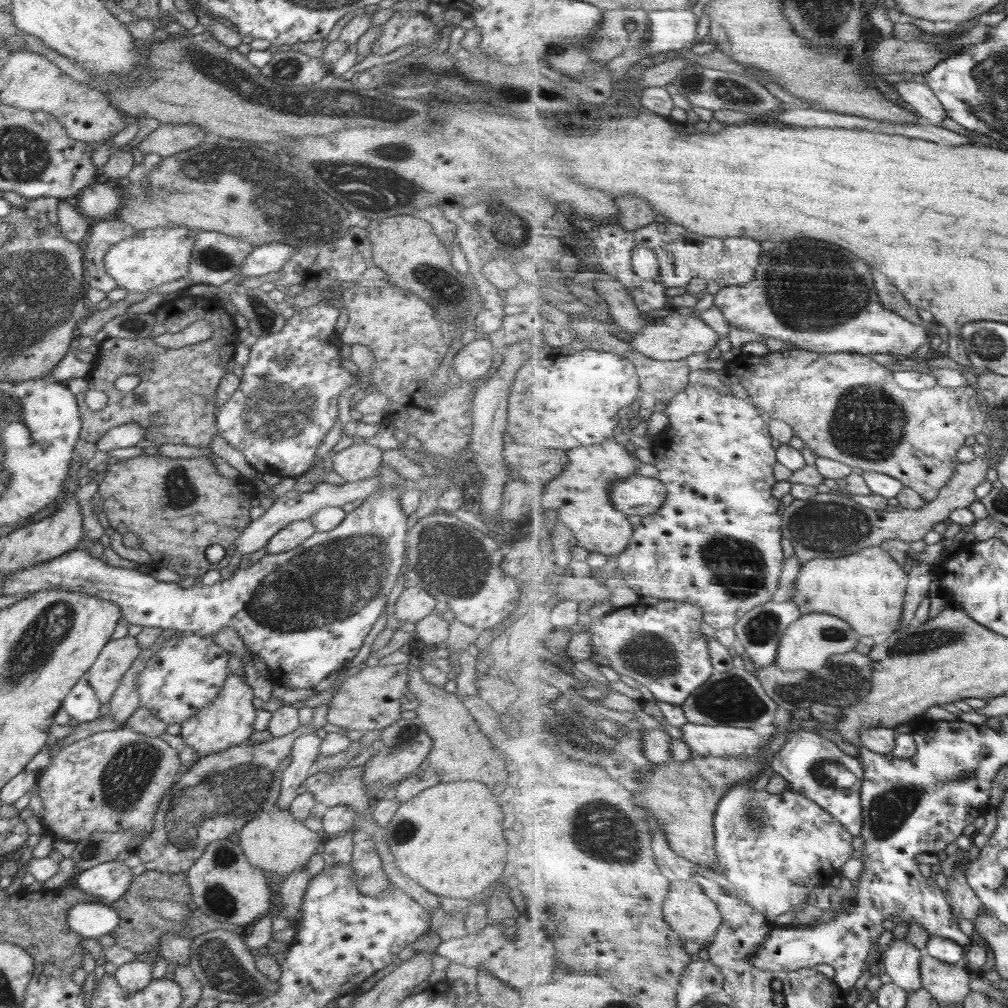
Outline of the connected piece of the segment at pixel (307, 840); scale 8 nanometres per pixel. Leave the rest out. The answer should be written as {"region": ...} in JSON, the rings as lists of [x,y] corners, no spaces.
{"region":[[[272,808],[269,812],[259,813],[249,821],[239,833],[239,845],[252,866],[275,872],[275,876],[286,877],[308,864],[313,854],[323,850],[323,836],[307,828],[302,821],[295,820],[288,810]]]}

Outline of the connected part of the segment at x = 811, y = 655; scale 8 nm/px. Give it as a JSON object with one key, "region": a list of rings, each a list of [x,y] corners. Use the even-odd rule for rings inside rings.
{"region":[[[812,613],[802,615],[800,620],[796,621],[788,629],[782,645],[780,645],[780,656],[778,666],[784,670],[798,670],[800,668],[810,669],[813,671],[826,667],[832,656],[854,651],[860,634],[856,628],[844,618],[830,613]]]}

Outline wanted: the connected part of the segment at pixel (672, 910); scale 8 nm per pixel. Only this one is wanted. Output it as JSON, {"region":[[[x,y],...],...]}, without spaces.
{"region":[[[693,879],[676,880],[672,883],[671,894],[665,904],[665,916],[672,928],[688,941],[697,941],[703,944],[708,944],[714,940],[725,923],[719,904],[716,904],[712,896],[704,890],[704,887]]]}

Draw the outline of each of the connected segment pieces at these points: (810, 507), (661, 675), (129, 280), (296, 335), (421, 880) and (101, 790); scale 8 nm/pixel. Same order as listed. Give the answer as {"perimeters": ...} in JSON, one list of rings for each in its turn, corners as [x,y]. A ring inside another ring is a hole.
{"perimeters":[[[[977,457],[972,462],[961,462],[958,472],[951,482],[940,492],[936,501],[926,503],[922,508],[898,508],[895,512],[874,510],[861,506],[852,499],[838,494],[819,494],[811,500],[792,501],[782,512],[784,536],[790,540],[795,554],[800,556],[800,565],[804,566],[816,558],[842,558],[860,551],[879,547],[886,540],[902,540],[909,543],[922,540],[933,528],[951,518],[952,512],[959,508],[969,508],[979,498],[976,488],[986,480],[990,462],[986,457]]],[[[660,600],[657,605],[643,605],[635,604],[628,607],[618,608],[616,611],[610,613],[608,616],[604,616],[599,619],[593,619],[592,623],[589,625],[576,624],[570,627],[556,628],[563,629],[568,635],[576,636],[576,634],[582,634],[582,632],[591,632],[593,652],[600,654],[600,656],[606,656],[610,660],[610,667],[613,667],[621,676],[628,676],[639,683],[639,685],[644,685],[649,688],[653,693],[656,700],[671,702],[671,704],[684,705],[701,687],[704,687],[711,679],[715,676],[715,664],[713,662],[713,656],[711,655],[710,641],[704,632],[702,632],[702,624],[704,624],[704,616],[706,616],[706,611],[700,605],[686,601],[673,601],[673,600]]],[[[157,227],[137,231],[130,238],[110,246],[104,255],[106,273],[127,292],[150,292],[162,284],[188,275],[196,232],[185,227]]],[[[316,304],[308,307],[301,308],[300,312],[295,312],[290,319],[285,320],[284,326],[280,329],[280,332],[274,334],[273,336],[261,337],[258,341],[250,348],[248,364],[243,368],[243,376],[240,379],[240,386],[236,389],[236,392],[232,393],[230,400],[226,404],[222,404],[216,408],[216,424],[218,427],[217,434],[219,434],[232,448],[240,450],[244,454],[248,464],[250,464],[257,472],[262,474],[274,474],[281,478],[289,477],[296,478],[301,474],[304,474],[312,468],[312,461],[314,460],[314,454],[318,450],[318,445],[322,444],[324,436],[330,432],[330,429],[336,421],[339,420],[339,408],[338,408],[338,399],[340,398],[340,393],[350,385],[350,381],[356,377],[353,374],[349,373],[344,367],[342,367],[341,357],[339,348],[342,344],[341,339],[339,338],[334,326],[336,320],[338,319],[340,310],[333,306],[325,306],[321,304]],[[282,354],[288,355],[290,361],[287,364],[286,368],[280,368],[279,362],[276,360],[277,356]]],[[[460,780],[460,782],[450,782],[450,784],[438,784],[438,786],[431,786],[418,792],[412,800],[403,802],[394,814],[392,821],[385,827],[386,842],[390,852],[394,855],[395,864],[406,876],[409,876],[417,886],[423,886],[428,892],[442,896],[442,898],[460,898],[469,899],[480,894],[484,888],[488,888],[494,880],[498,880],[504,874],[504,866],[506,866],[506,854],[508,854],[508,846],[504,840],[504,828],[502,828],[504,816],[500,812],[500,806],[496,804],[496,798],[490,794],[490,790],[474,780]]],[[[127,727],[98,732],[55,750],[50,764],[40,772],[37,780],[39,796],[44,804],[42,819],[34,828],[53,840],[76,842],[89,838],[94,832],[118,833],[128,830],[138,844],[153,832],[155,813],[167,790],[175,783],[174,776],[180,768],[178,752],[160,738],[144,736]]]]}

